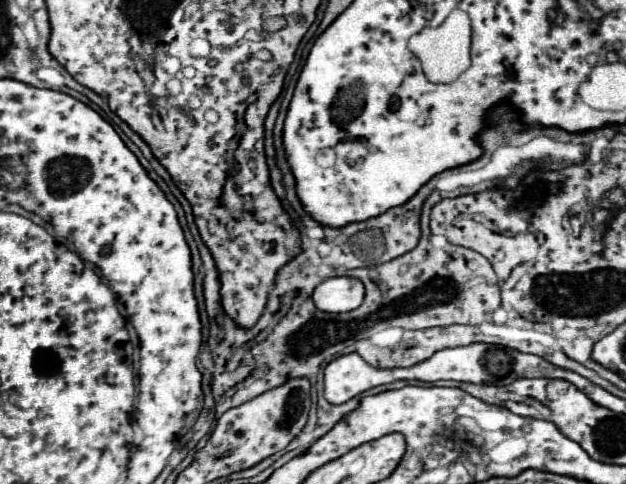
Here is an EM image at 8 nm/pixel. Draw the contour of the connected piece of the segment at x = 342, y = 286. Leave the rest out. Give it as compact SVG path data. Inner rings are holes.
M332 277L322 281L312 295L316 307L326 313L344 313L362 305L364 285L352 277Z

